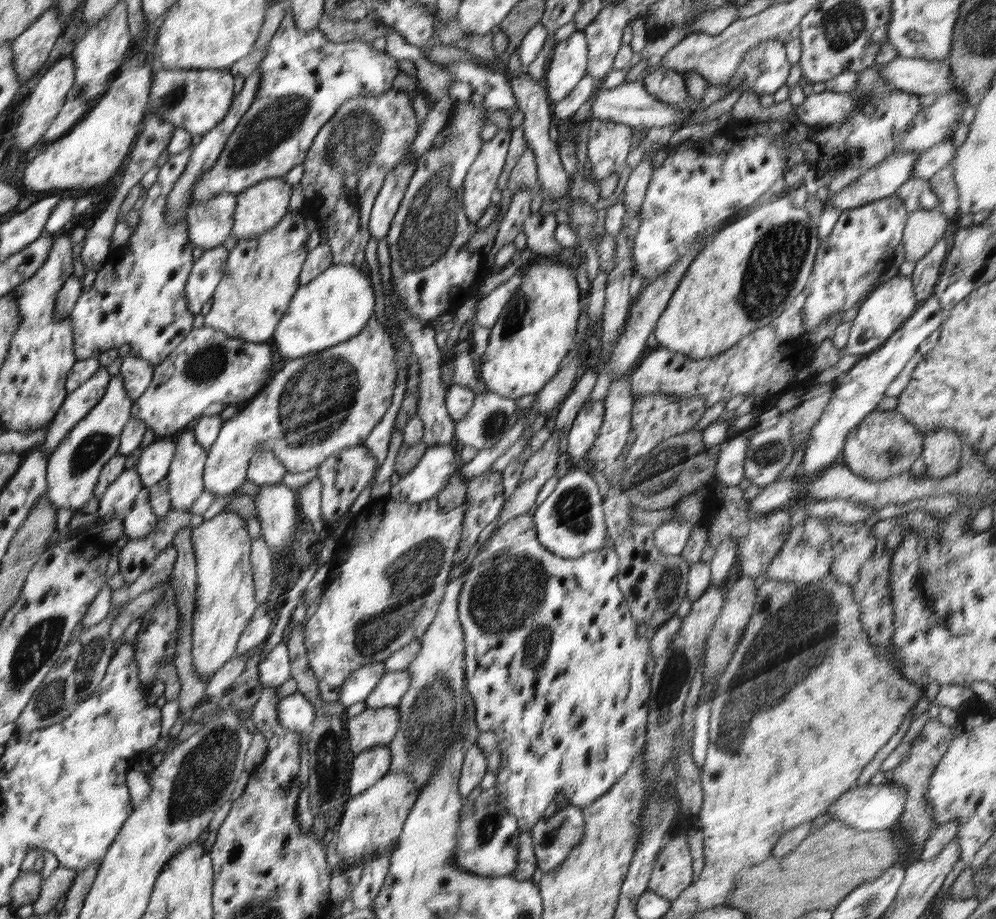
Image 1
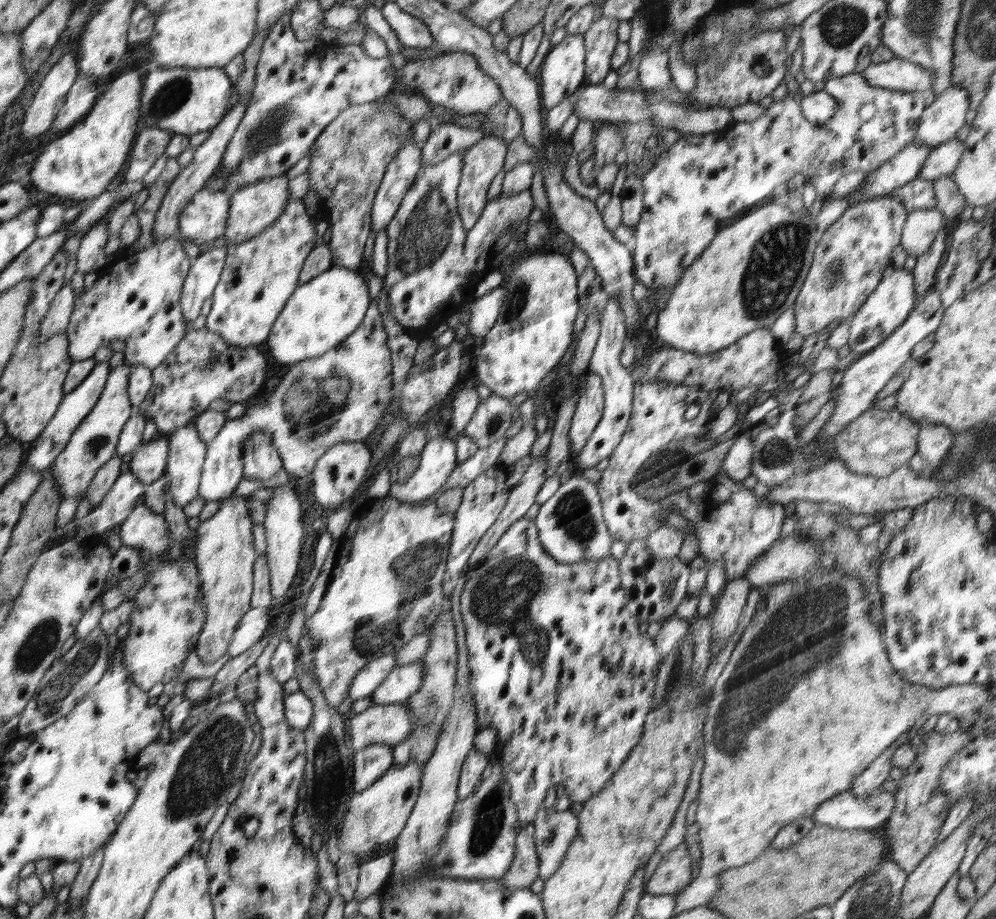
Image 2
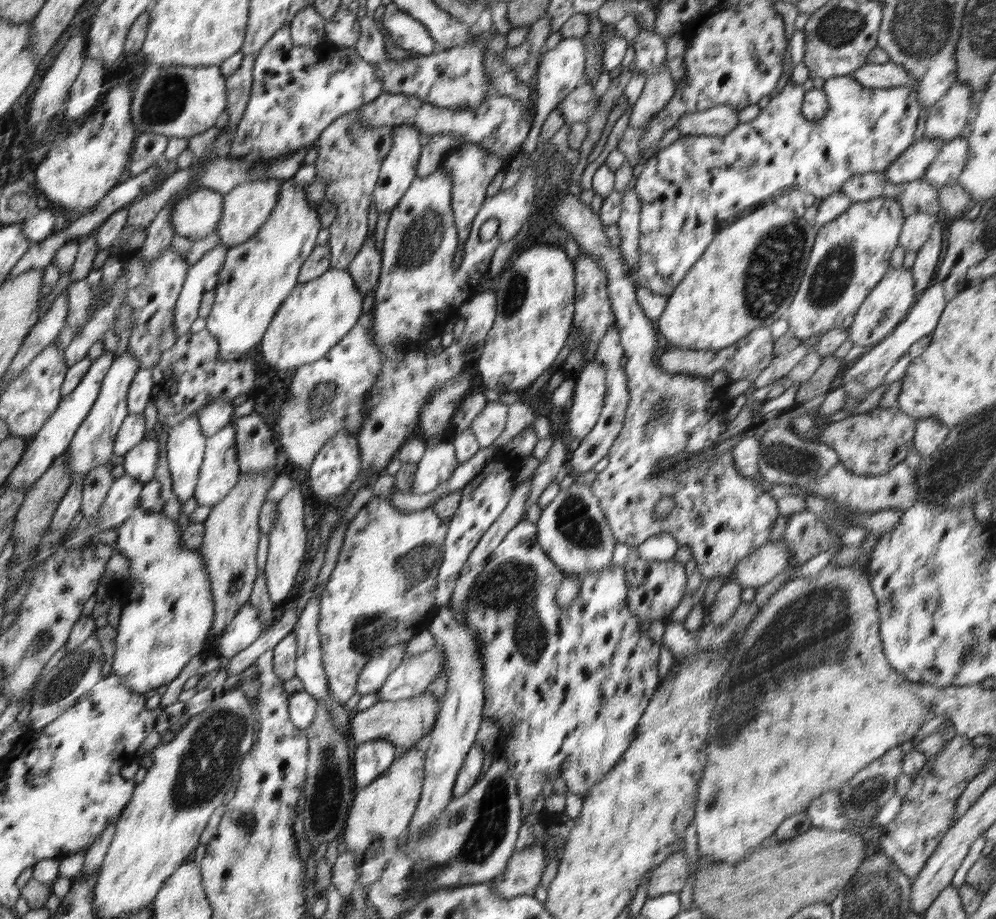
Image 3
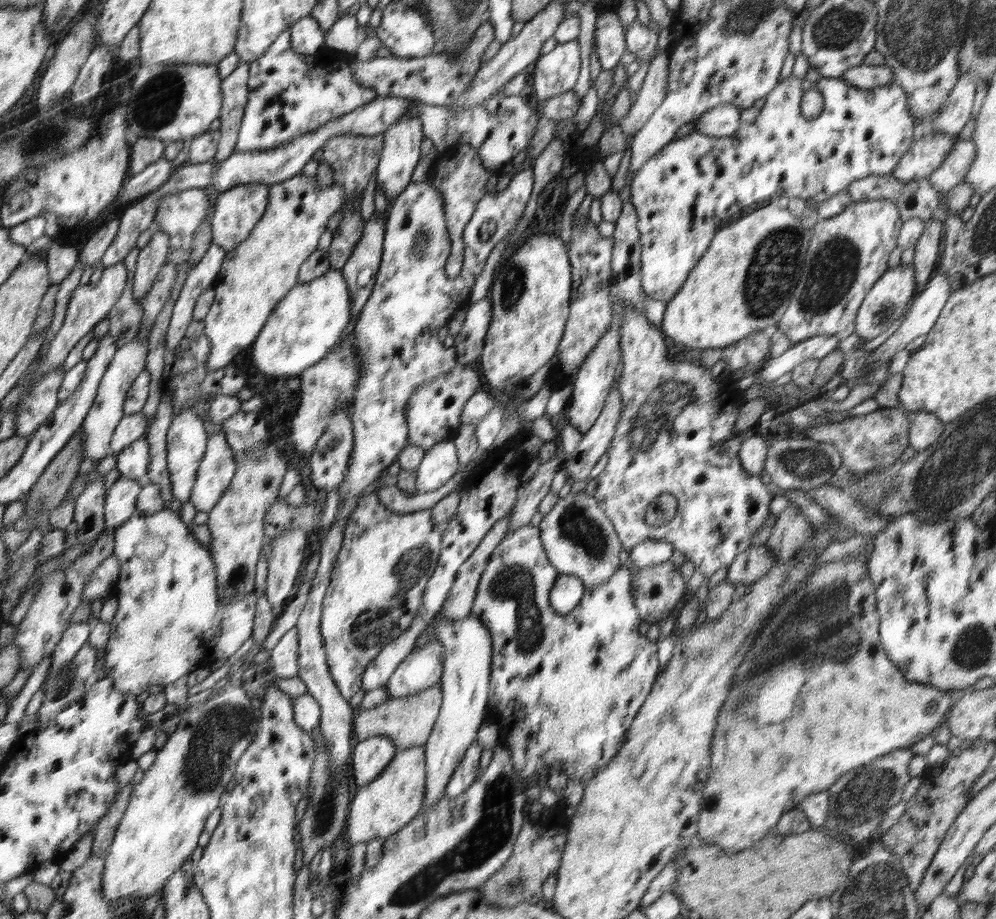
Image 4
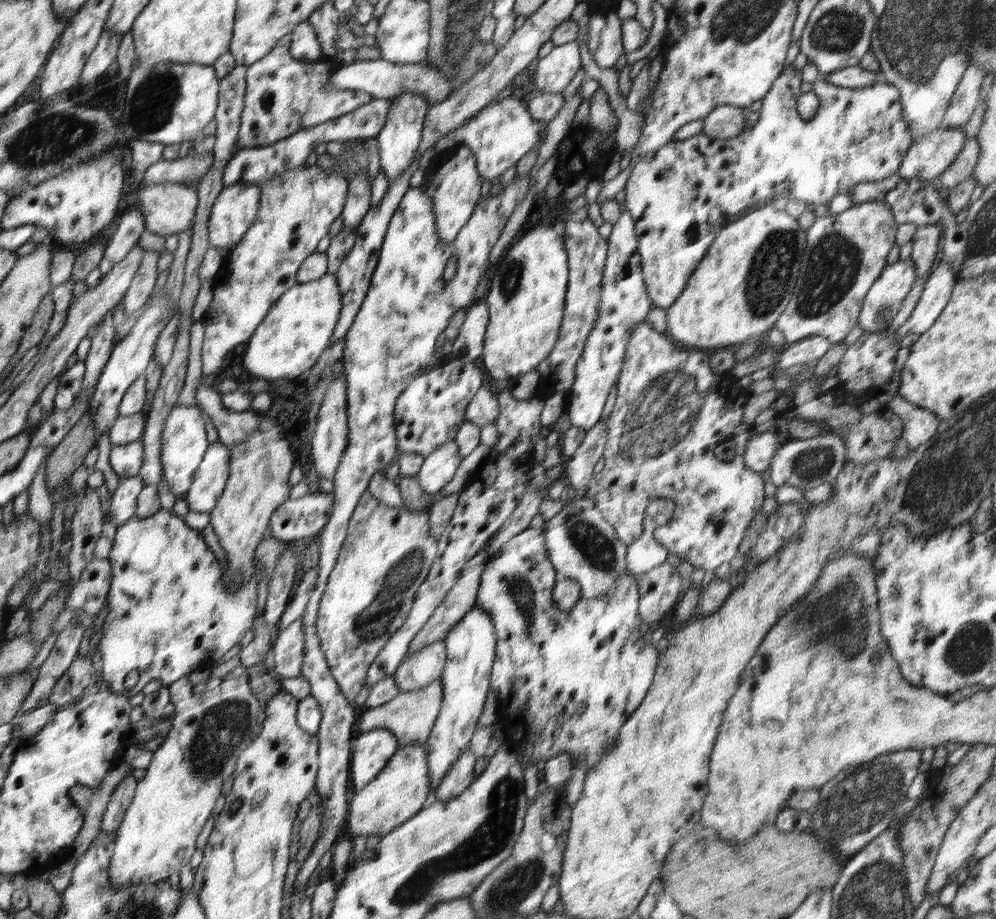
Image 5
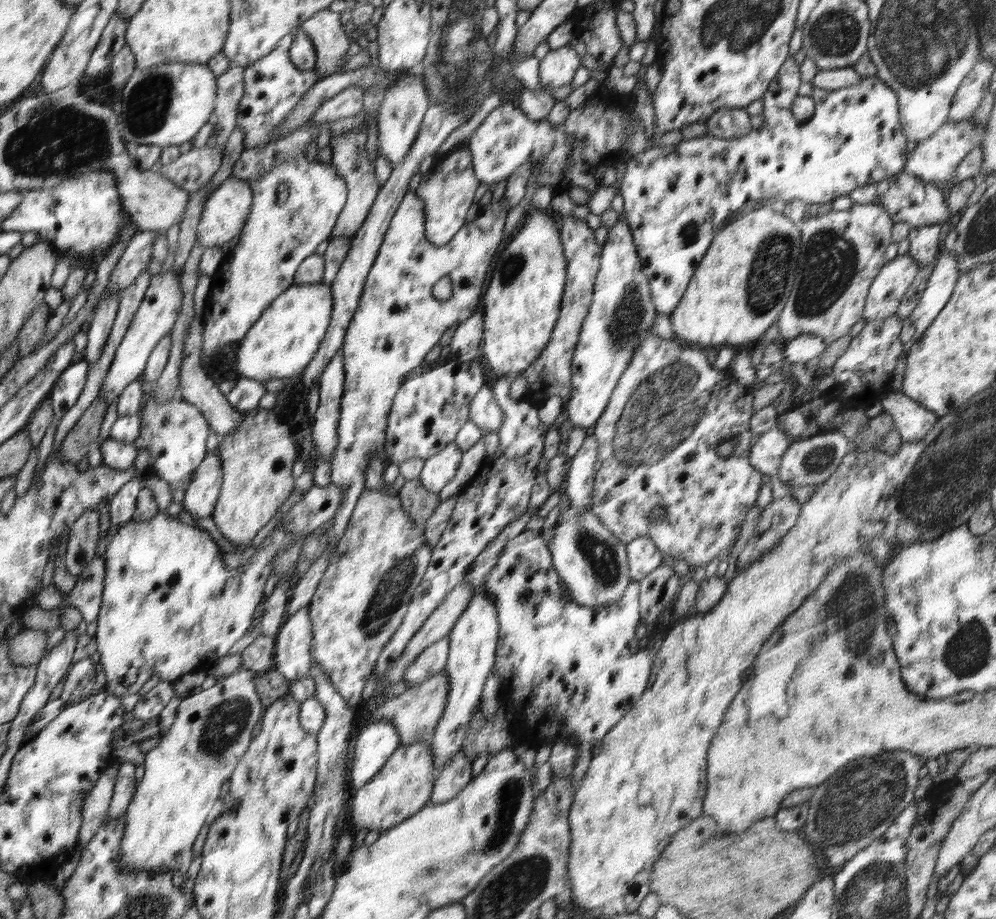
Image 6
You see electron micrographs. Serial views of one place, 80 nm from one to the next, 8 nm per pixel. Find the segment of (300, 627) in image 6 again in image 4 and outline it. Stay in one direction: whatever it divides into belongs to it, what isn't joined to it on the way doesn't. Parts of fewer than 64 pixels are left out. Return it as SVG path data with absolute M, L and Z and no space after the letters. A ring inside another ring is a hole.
M299 629L287 630L272 649L273 673L280 678L294 678L299 674Z

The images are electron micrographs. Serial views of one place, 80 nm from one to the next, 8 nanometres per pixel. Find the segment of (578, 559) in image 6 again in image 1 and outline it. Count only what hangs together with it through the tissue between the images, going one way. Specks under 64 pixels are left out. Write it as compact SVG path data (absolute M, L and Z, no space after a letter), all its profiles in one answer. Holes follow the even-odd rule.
M571 466L568 474L560 478L555 490L534 512L533 519L540 545L546 551L562 558L580 558L587 552L604 549L607 526L602 503L603 496L589 472Z

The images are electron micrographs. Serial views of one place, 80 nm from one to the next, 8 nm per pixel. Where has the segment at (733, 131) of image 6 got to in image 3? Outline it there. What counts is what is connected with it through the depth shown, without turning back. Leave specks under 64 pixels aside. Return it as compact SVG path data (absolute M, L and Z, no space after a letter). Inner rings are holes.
M720 105L702 112L692 112L679 118L675 128L683 135L710 135L722 137L732 132L738 121L738 110Z

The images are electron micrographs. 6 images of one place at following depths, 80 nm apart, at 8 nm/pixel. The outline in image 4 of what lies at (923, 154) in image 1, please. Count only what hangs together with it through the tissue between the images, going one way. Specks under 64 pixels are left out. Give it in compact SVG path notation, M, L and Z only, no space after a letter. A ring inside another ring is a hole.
M959 139L947 154L946 160L928 178L930 184L941 191L948 191L965 180L967 169L976 156L972 139Z

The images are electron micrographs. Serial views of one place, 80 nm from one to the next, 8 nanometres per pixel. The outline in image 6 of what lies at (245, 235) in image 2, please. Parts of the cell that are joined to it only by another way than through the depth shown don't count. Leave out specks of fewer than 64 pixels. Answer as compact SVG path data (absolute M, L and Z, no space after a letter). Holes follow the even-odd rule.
M228 177L217 186L206 201L206 208L201 213L197 227L197 242L202 248L226 247L227 242L243 230L253 211L254 191L247 181Z

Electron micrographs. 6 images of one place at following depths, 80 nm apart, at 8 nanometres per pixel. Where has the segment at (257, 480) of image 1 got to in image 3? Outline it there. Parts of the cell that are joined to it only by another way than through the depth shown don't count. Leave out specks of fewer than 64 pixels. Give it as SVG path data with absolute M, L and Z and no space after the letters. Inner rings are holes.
M253 411L248 416L233 418L231 422L236 429L238 461L242 472L278 472L276 455L280 449L263 418Z

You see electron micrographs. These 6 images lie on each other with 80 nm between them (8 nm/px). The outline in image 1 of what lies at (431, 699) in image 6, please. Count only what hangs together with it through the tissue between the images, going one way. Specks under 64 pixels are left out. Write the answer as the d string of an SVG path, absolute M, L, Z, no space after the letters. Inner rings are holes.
M395 706L367 708L344 723L354 756L370 747L388 746L395 739L399 726L400 713Z

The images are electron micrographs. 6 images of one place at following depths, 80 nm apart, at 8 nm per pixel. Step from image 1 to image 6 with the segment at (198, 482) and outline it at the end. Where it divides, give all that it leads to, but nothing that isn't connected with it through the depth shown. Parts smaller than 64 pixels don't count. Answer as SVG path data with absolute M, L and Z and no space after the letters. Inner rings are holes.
M148 390L143 409L138 413L142 419L142 430L138 438L133 441L138 450L148 449L152 461L154 476L165 480L173 490L176 486L186 486L195 478L194 470L198 470L198 464L206 456L206 438L210 434L208 421L200 414L196 405L183 401L179 396L170 400L168 404L156 404L152 392Z

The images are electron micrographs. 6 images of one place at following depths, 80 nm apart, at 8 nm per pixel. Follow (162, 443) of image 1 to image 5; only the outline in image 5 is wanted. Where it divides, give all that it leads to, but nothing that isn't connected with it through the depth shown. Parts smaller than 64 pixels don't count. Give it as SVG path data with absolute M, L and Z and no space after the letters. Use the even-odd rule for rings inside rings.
M142 440L130 442L124 446L112 446L110 450L110 466L120 480L134 477L140 472L144 455Z

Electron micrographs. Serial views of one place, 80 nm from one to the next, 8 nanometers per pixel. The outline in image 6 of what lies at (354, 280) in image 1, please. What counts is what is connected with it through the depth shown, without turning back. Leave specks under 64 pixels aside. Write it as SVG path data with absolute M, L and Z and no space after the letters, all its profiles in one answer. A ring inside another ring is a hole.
M323 280L316 284L293 284L263 313L264 320L252 332L247 332L248 340L240 341L234 376L238 370L238 376L254 380L293 377L306 370L326 340L334 314L334 293L331 285Z

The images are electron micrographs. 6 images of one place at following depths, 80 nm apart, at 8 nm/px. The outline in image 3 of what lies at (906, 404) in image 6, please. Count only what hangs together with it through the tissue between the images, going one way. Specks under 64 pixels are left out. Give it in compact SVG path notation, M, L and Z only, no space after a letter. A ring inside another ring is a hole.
M922 418L916 422L913 449L927 457L938 453L942 442L946 440L950 428L942 425L936 418Z

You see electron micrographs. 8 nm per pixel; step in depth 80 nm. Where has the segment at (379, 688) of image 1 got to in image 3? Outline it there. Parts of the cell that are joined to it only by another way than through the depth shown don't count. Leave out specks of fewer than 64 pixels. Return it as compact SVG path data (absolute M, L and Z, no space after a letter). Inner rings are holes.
M434 645L431 650L405 658L378 691L379 700L397 701L424 693L440 672L441 656L441 647Z

